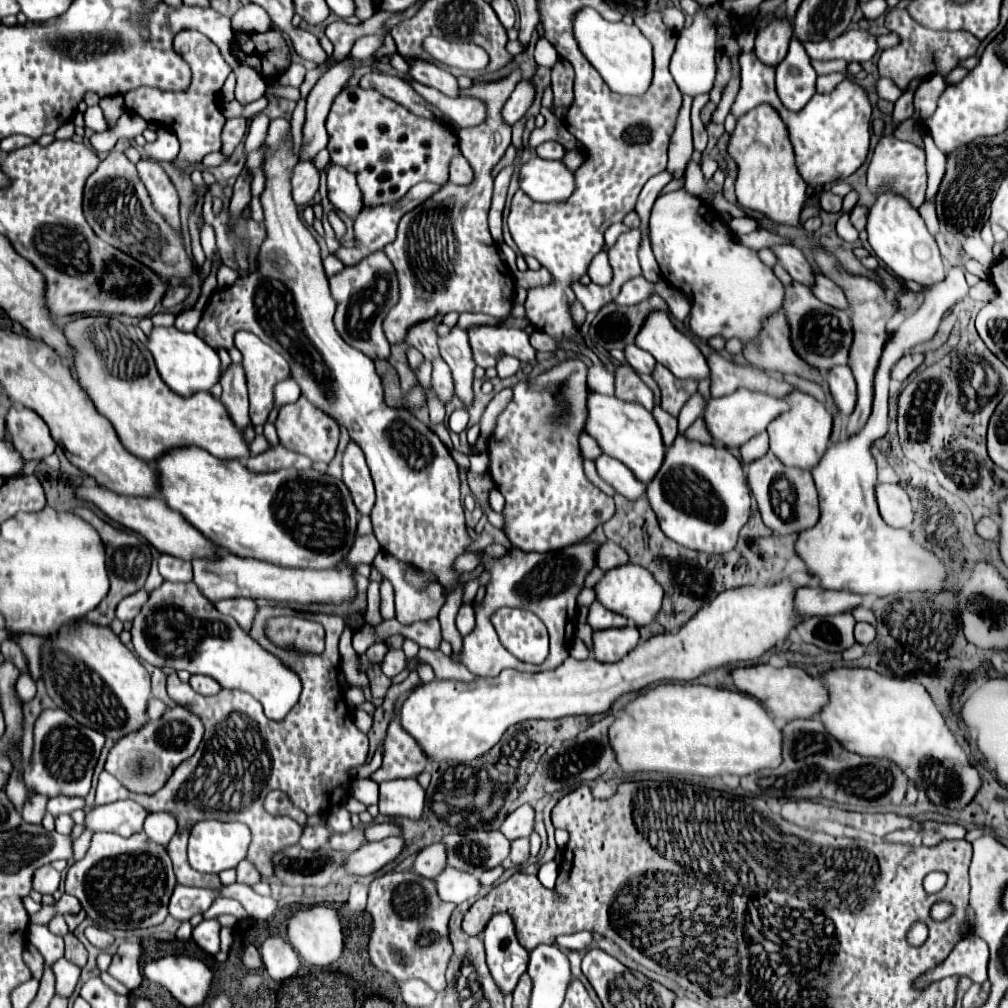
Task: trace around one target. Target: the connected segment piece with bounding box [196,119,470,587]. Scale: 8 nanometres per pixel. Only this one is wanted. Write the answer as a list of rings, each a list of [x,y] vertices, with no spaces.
[[[272,119],[272,121],[270,121],[268,137],[266,137],[268,151],[266,151],[266,157],[264,157],[266,189],[264,189],[264,193],[260,195],[260,199],[262,199],[262,207],[264,207],[264,223],[266,223],[268,237],[266,237],[266,241],[262,243],[262,249],[260,249],[260,257],[258,257],[258,261],[260,261],[258,275],[244,275],[244,277],[238,277],[236,283],[234,283],[232,287],[228,287],[228,289],[216,289],[216,291],[210,295],[210,301],[208,301],[204,313],[202,313],[202,321],[200,321],[198,329],[196,329],[196,335],[202,337],[202,339],[204,339],[210,347],[214,347],[214,349],[218,349],[218,347],[230,349],[236,331],[242,331],[242,329],[244,329],[244,331],[250,331],[250,333],[258,335],[264,343],[268,343],[272,349],[276,349],[276,351],[278,351],[278,353],[280,353],[280,355],[290,363],[292,379],[300,385],[302,395],[304,395],[304,397],[306,397],[314,407],[318,407],[318,409],[324,411],[326,415],[330,415],[336,423],[344,425],[344,427],[348,429],[348,433],[350,433],[350,439],[356,441],[356,443],[360,445],[360,449],[364,451],[364,455],[366,455],[366,463],[368,463],[368,467],[370,467],[370,473],[372,473],[372,479],[374,479],[374,487],[376,487],[376,505],[374,505],[374,509],[372,509],[372,513],[370,513],[370,517],[372,517],[372,529],[374,529],[374,535],[376,535],[376,539],[378,539],[382,551],[386,551],[388,555],[392,555],[392,557],[396,557],[396,559],[400,559],[400,561],[410,561],[414,567],[420,567],[420,569],[424,569],[424,571],[434,573],[436,579],[438,579],[438,583],[440,583],[442,587],[454,587],[456,581],[458,581],[458,577],[460,577],[460,571],[454,569],[454,561],[456,561],[458,555],[466,553],[466,549],[468,549],[468,545],[470,545],[470,535],[468,535],[466,525],[464,525],[464,507],[462,507],[462,499],[460,499],[460,475],[458,475],[458,465],[456,465],[454,457],[450,455],[450,451],[442,445],[442,441],[438,439],[438,435],[436,435],[430,427],[426,427],[422,421],[418,421],[410,411],[404,411],[404,409],[392,409],[392,407],[388,407],[388,405],[384,403],[384,399],[382,399],[382,385],[380,385],[380,377],[378,377],[376,369],[374,369],[374,361],[372,361],[368,355],[362,355],[362,351],[350,347],[350,345],[348,345],[348,343],[338,335],[338,331],[336,331],[336,327],[334,327],[334,311],[336,311],[336,303],[334,303],[334,297],[332,297],[332,293],[330,293],[328,277],[326,277],[324,267],[322,267],[320,247],[318,247],[316,239],[312,237],[312,233],[308,231],[308,227],[300,221],[300,217],[298,217],[298,209],[296,209],[296,203],[292,201],[292,195],[290,195],[290,171],[292,171],[292,167],[296,165],[298,157],[294,157],[294,155],[288,153],[288,151],[290,151],[290,143],[292,143],[290,139],[284,141],[284,137],[286,137],[288,133],[290,133],[290,123],[288,123],[286,119]]]

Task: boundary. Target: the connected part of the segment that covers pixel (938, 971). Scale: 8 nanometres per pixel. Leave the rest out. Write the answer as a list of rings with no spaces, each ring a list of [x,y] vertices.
[[[970,935],[956,943],[952,953],[930,973],[926,973],[920,981],[940,981],[944,977],[970,977],[972,983],[984,983],[988,979],[987,966],[989,961],[989,948],[987,943]]]

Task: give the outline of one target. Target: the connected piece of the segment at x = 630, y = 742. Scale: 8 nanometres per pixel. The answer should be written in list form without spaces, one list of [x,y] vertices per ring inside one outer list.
[[[662,683],[636,697],[610,727],[610,745],[624,773],[666,771],[682,775],[718,777],[718,775],[752,775],[760,769],[774,769],[782,763],[782,729],[766,713],[758,699],[718,687]]]

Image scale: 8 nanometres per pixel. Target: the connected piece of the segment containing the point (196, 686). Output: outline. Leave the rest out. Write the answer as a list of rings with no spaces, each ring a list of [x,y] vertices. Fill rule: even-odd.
[[[192,675],[190,685],[200,695],[216,695],[222,689],[218,681],[214,681],[212,677],[204,677],[204,675]]]

